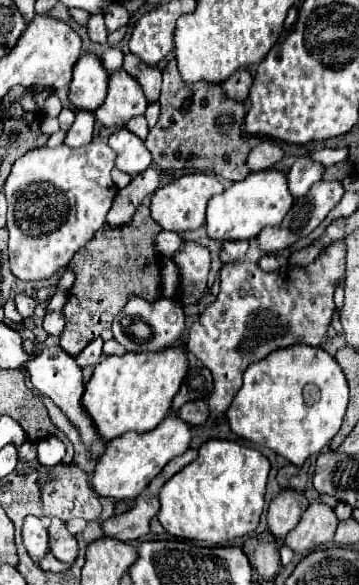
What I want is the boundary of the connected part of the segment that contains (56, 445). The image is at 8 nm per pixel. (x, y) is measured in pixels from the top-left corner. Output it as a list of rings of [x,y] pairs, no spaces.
[[[48,436],[36,442],[38,448],[38,462],[42,466],[56,466],[64,458],[64,444],[56,436]]]

